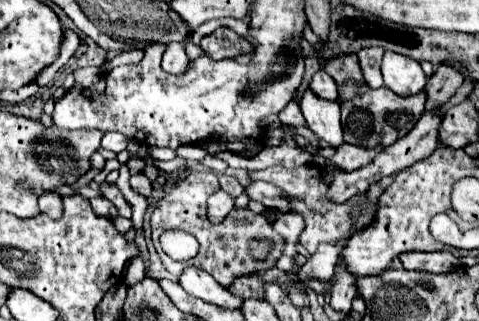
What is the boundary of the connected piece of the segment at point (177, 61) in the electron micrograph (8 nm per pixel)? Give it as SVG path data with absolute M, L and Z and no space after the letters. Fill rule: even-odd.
M170 42L162 56L162 70L168 74L184 74L188 70L190 58L184 52L184 44Z

